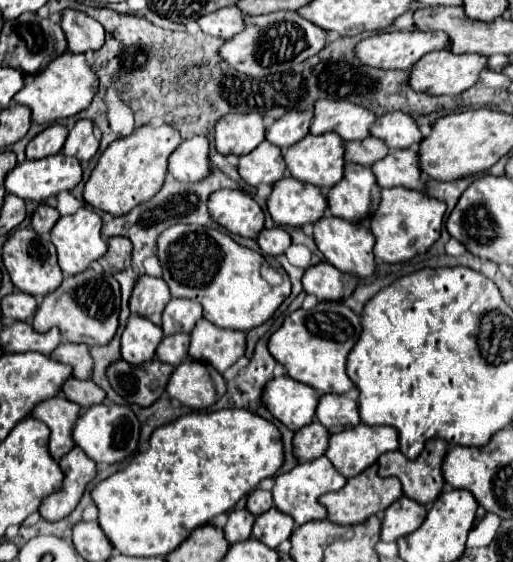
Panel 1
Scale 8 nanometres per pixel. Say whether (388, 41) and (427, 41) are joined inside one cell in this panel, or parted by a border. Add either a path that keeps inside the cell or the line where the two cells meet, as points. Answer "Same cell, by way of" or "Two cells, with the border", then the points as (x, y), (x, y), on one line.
Same cell, by way of (407, 41)

